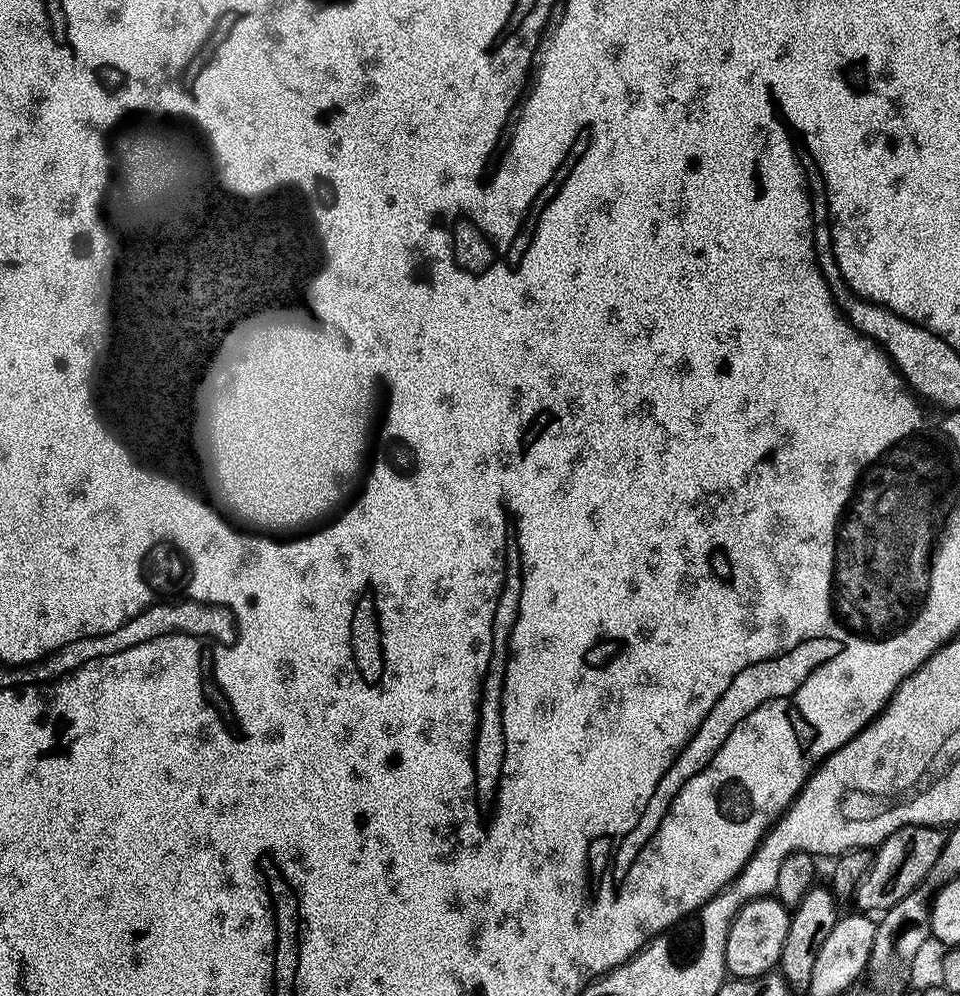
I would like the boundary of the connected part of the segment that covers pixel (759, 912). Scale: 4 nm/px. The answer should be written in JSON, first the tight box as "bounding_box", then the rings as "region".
{"bounding_box":[726,896,792,980],"region":[[[759,896],[744,904],[732,920],[730,934],[726,938],[726,966],[737,980],[752,980],[771,973],[780,963],[782,946],[786,942],[786,930],[792,921],[789,909],[772,896]]]}

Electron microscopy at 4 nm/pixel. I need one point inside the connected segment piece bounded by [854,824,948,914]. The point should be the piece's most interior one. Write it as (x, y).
(901, 862)

